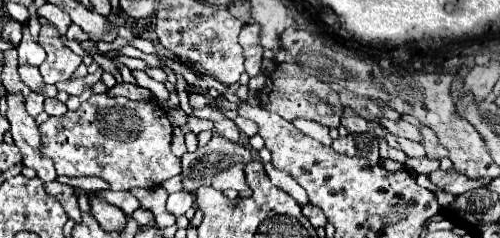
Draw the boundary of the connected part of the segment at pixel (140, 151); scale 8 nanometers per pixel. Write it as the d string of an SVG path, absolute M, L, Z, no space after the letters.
M92 95L76 111L68 111L62 117L50 117L40 125L40 139L44 147L40 149L42 157L54 161L56 173L66 177L102 177L110 183L112 191L130 191L134 187L158 187L166 179L180 173L180 159L170 151L172 123L168 121L166 111L156 101L130 101L126 97L110 95Z

